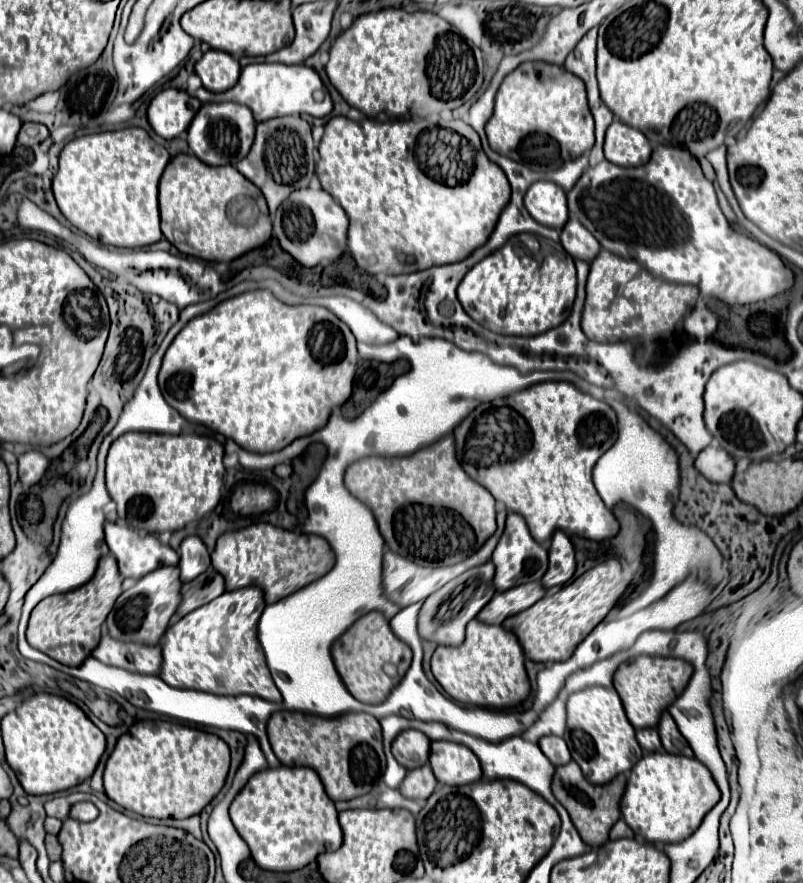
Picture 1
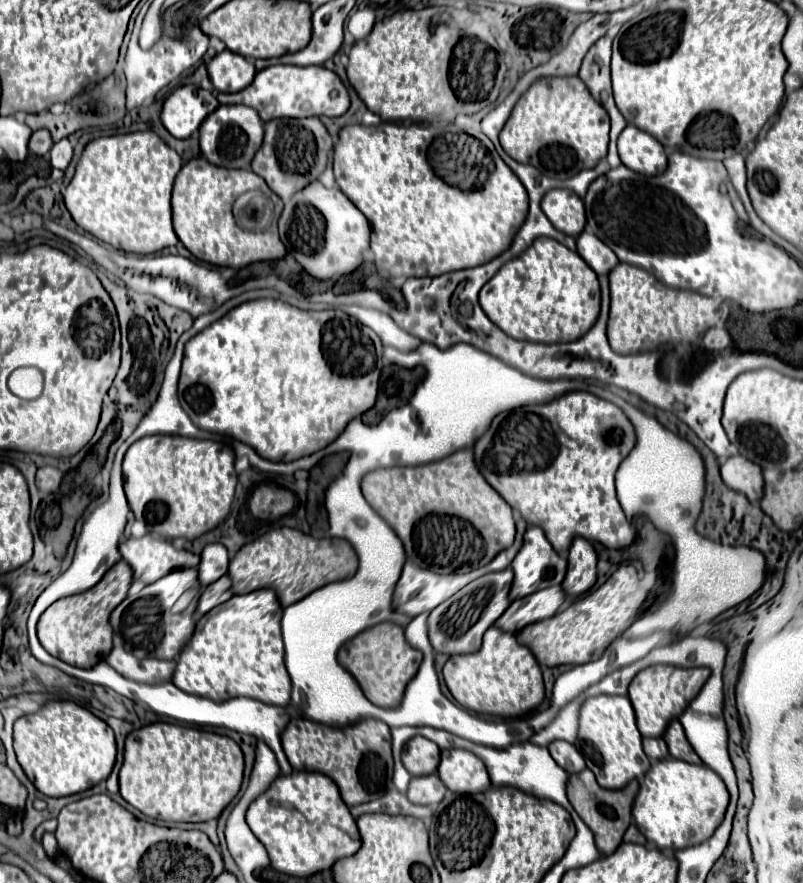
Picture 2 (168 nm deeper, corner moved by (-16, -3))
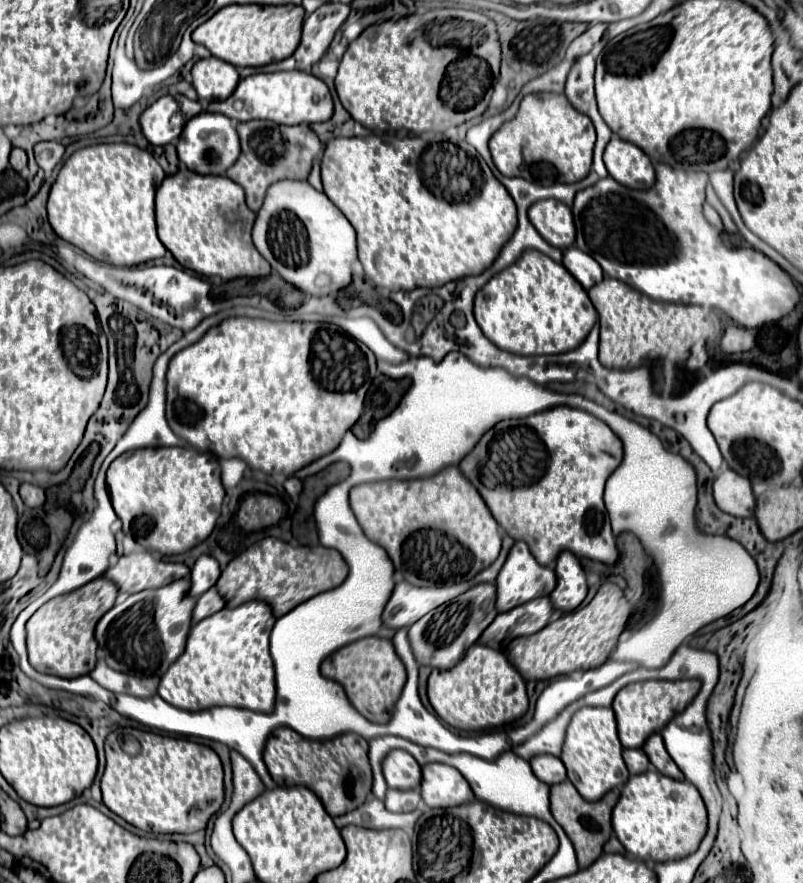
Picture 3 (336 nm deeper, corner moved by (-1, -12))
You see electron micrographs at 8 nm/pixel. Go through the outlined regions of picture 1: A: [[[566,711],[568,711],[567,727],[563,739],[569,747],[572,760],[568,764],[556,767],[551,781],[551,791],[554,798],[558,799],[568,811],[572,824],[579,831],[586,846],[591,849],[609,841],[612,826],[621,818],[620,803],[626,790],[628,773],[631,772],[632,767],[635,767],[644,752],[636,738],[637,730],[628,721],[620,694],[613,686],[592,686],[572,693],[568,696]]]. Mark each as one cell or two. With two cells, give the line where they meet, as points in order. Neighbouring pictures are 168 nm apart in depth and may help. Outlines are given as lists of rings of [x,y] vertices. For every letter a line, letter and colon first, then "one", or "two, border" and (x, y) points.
A: two, border (572, 760), (579, 764), (583, 776), (595, 784), (606, 783), (617, 774), (627, 773)

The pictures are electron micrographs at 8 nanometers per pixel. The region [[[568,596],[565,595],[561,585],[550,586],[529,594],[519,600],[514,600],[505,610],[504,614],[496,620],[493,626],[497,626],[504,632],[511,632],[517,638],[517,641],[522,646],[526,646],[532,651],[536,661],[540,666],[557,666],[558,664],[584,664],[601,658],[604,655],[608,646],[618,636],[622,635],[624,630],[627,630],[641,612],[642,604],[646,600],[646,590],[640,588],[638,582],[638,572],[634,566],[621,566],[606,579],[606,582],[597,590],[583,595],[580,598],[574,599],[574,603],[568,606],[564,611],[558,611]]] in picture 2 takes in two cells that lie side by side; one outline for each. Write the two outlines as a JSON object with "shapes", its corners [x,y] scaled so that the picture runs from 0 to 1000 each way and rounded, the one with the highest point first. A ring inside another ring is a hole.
{"shapes":[[[[785,639],[782,641],[772,640],[747,666],[715,678],[715,683],[711,686],[707,686],[700,693],[692,694],[686,700],[654,709],[651,713],[644,716],[641,723],[644,723],[646,729],[663,737],[672,754],[695,755],[695,752],[727,752],[727,750],[736,750],[748,745],[748,742],[752,742],[762,726],[775,719],[777,713],[781,713],[793,702],[802,680],[804,680],[804,668],[797,666],[792,643],[785,641]]],[[[699,663],[676,666],[665,673],[636,682],[614,709],[643,719],[654,709],[681,702],[696,694],[695,689],[706,676]]]]}

